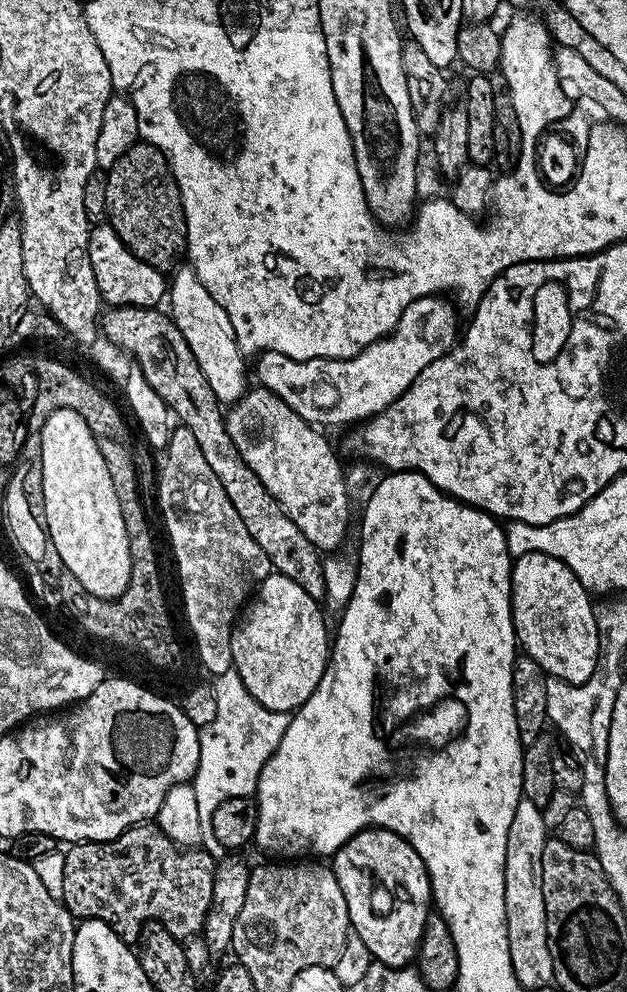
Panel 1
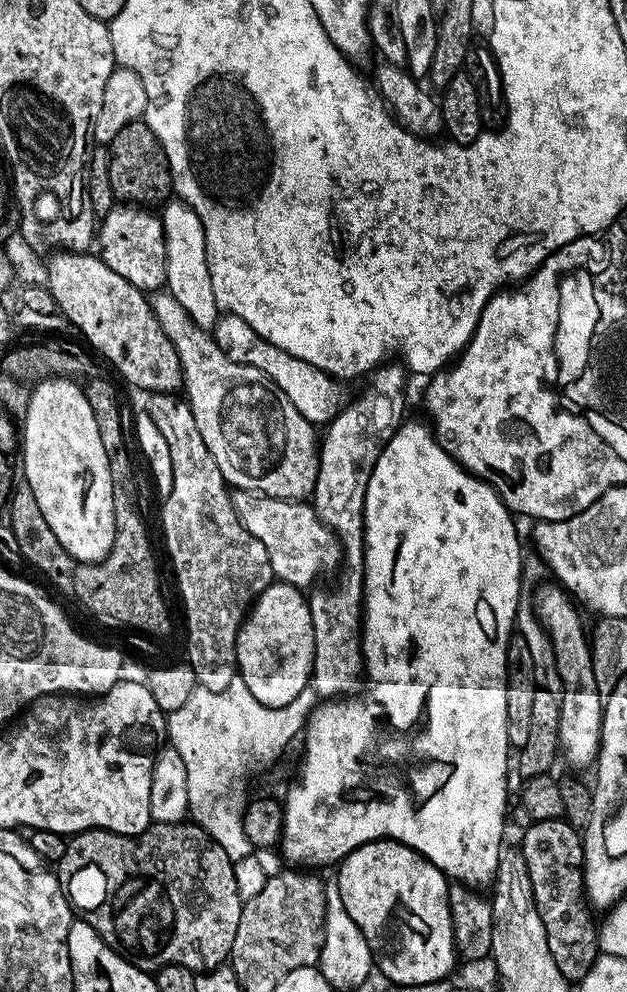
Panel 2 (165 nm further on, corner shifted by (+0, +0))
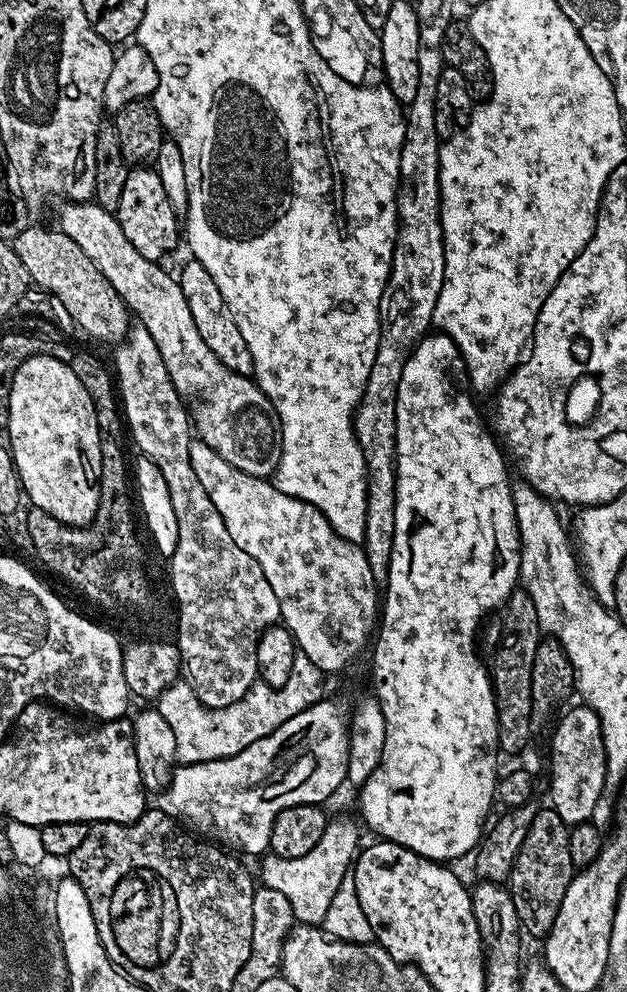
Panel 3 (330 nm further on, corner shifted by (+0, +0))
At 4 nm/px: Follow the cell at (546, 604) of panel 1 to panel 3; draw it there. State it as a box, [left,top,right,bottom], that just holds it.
[548,706,608,826]

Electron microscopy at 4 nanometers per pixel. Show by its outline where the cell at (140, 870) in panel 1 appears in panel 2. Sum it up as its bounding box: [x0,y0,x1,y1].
[58,822,244,974]

